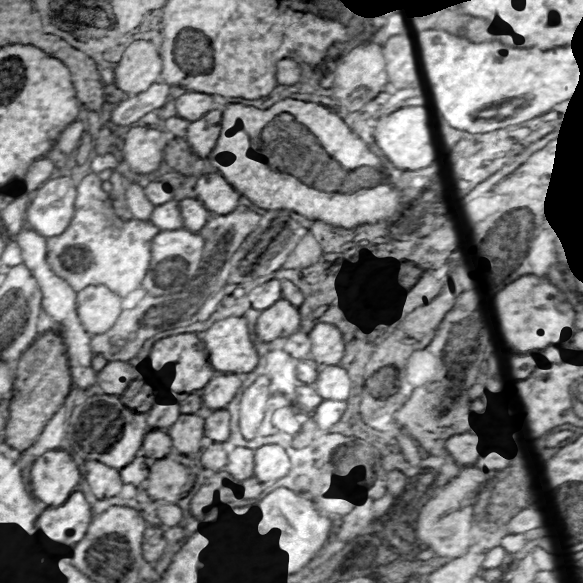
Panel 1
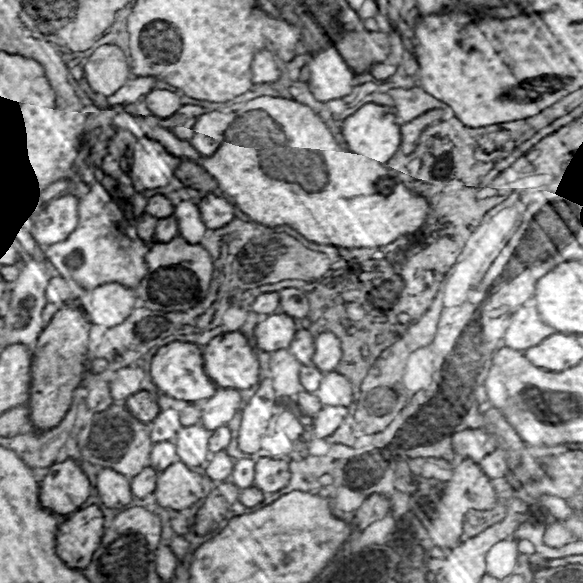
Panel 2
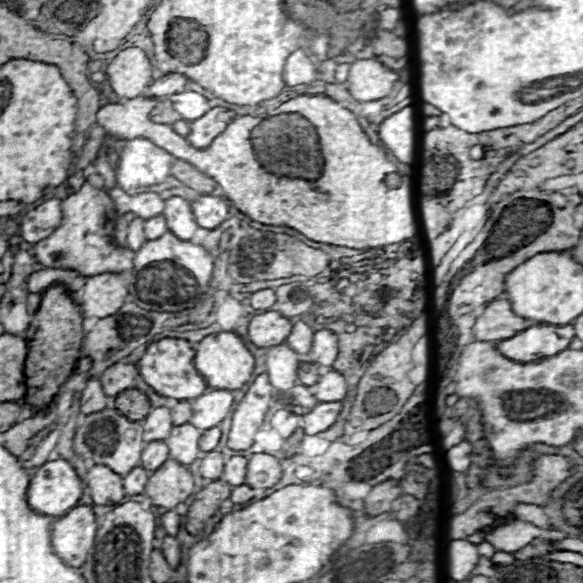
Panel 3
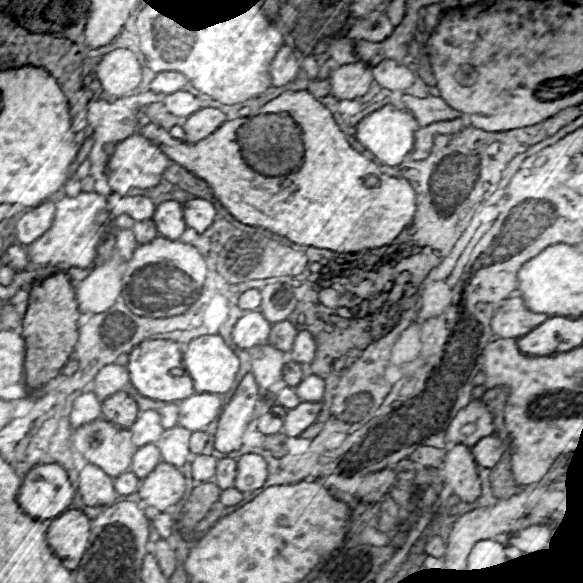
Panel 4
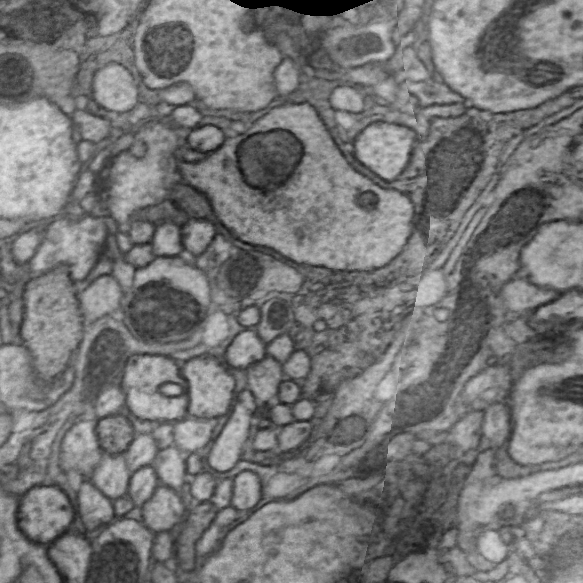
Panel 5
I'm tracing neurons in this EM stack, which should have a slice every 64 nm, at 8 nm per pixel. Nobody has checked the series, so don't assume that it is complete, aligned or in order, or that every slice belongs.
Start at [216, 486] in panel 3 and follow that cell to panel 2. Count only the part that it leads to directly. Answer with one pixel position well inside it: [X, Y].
[218, 503]

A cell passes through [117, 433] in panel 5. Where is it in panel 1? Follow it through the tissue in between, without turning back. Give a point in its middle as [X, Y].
[140, 397]

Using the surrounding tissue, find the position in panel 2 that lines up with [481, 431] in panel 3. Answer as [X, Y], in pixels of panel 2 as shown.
[519, 434]

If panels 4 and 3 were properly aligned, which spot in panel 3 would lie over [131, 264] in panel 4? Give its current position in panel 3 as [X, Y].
[138, 264]

